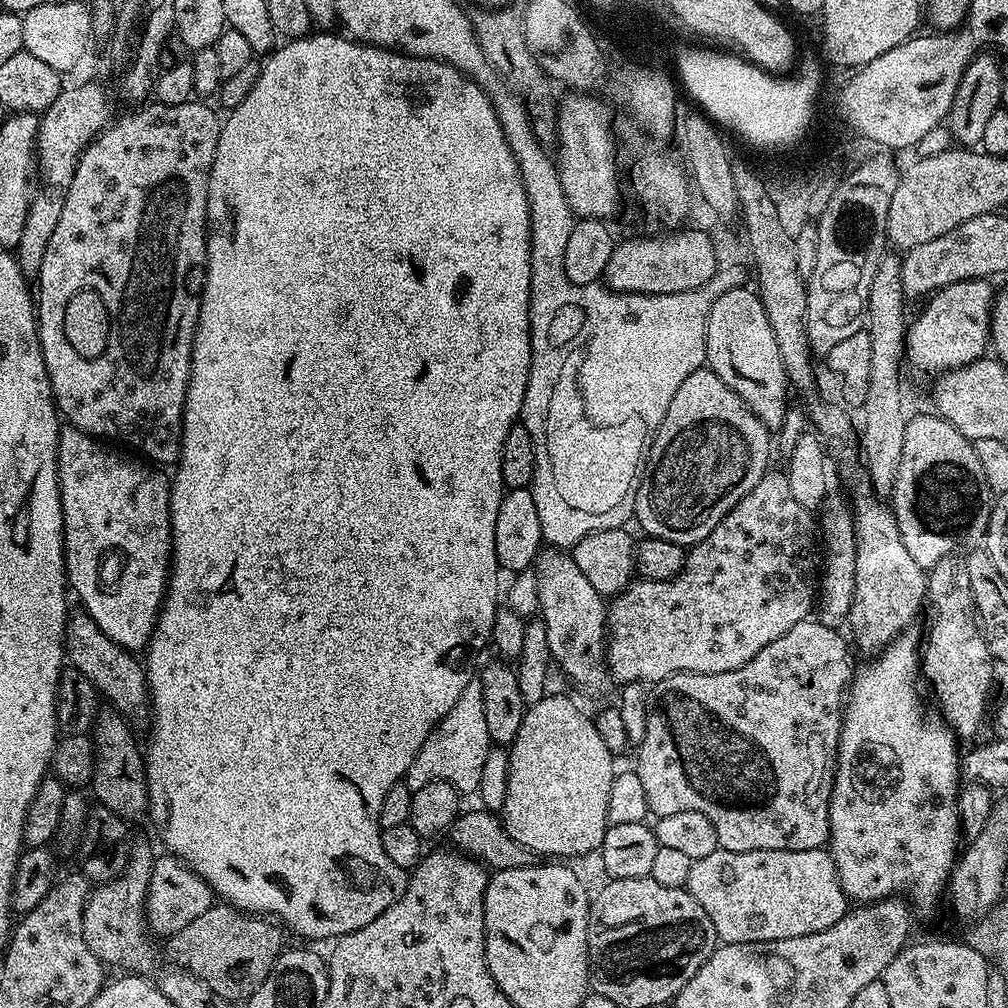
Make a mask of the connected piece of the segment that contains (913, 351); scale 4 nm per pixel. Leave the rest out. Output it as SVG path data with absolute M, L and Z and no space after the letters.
M987 279L963 280L941 288L927 301L916 321L906 328L906 360L920 372L953 372L989 351L994 288Z

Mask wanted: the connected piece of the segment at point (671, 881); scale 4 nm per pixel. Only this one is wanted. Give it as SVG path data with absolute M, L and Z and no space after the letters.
M660 848L654 857L652 880L662 882L662 886L684 888L706 910L706 918L716 931L717 941L726 944L745 944L746 942L766 942L782 938L798 938L802 934L818 934L830 930L850 911L848 895L840 885L840 874L831 851L824 848L814 850L726 850L720 848L706 854L706 858L693 860L679 850Z

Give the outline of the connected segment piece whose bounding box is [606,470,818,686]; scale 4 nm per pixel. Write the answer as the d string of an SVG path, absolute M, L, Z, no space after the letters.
M769 470L765 472L764 477L718 522L712 533L702 542L691 545L690 551L684 558L684 569L680 571L673 580L663 580L654 582L653 580L637 579L628 585L619 596L615 597L607 605L608 609L608 634L606 637L606 659L608 670L613 681L620 680L621 685L635 684L643 682L651 686L657 680L665 680L679 672L697 672L698 674L722 674L730 670L738 670L746 666L758 654L760 650L766 650L770 642L778 642L782 634L794 630L798 622L809 619L811 610L814 608L814 601L818 596L818 520L815 515L806 506L794 499L794 493L790 490L790 482L783 471L775 472Z

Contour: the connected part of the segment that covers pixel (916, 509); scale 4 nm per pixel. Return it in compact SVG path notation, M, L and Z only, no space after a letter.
M935 414L912 416L906 426L906 438L902 442L902 462L898 462L898 478L890 497L890 507L898 522L902 542L910 550L910 558L925 570L931 569L947 555L967 553L985 543L988 523L992 517L994 494L986 474L978 463L975 443L967 440L950 422Z

